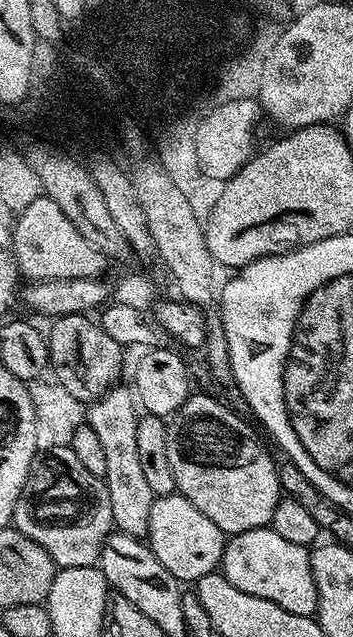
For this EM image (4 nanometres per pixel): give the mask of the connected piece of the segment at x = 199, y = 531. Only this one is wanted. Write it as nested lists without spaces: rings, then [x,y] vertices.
[[[178,492],[156,497],[149,512],[146,541],[157,556],[157,560],[161,560],[161,564],[165,564],[165,568],[169,568],[171,575],[183,584],[194,584],[201,576],[216,573],[223,560],[223,547],[225,545],[223,530],[217,528],[217,524],[213,524],[213,520],[209,520],[209,516],[197,512],[197,508],[193,508],[193,504],[189,504],[189,500],[185,500]]]

